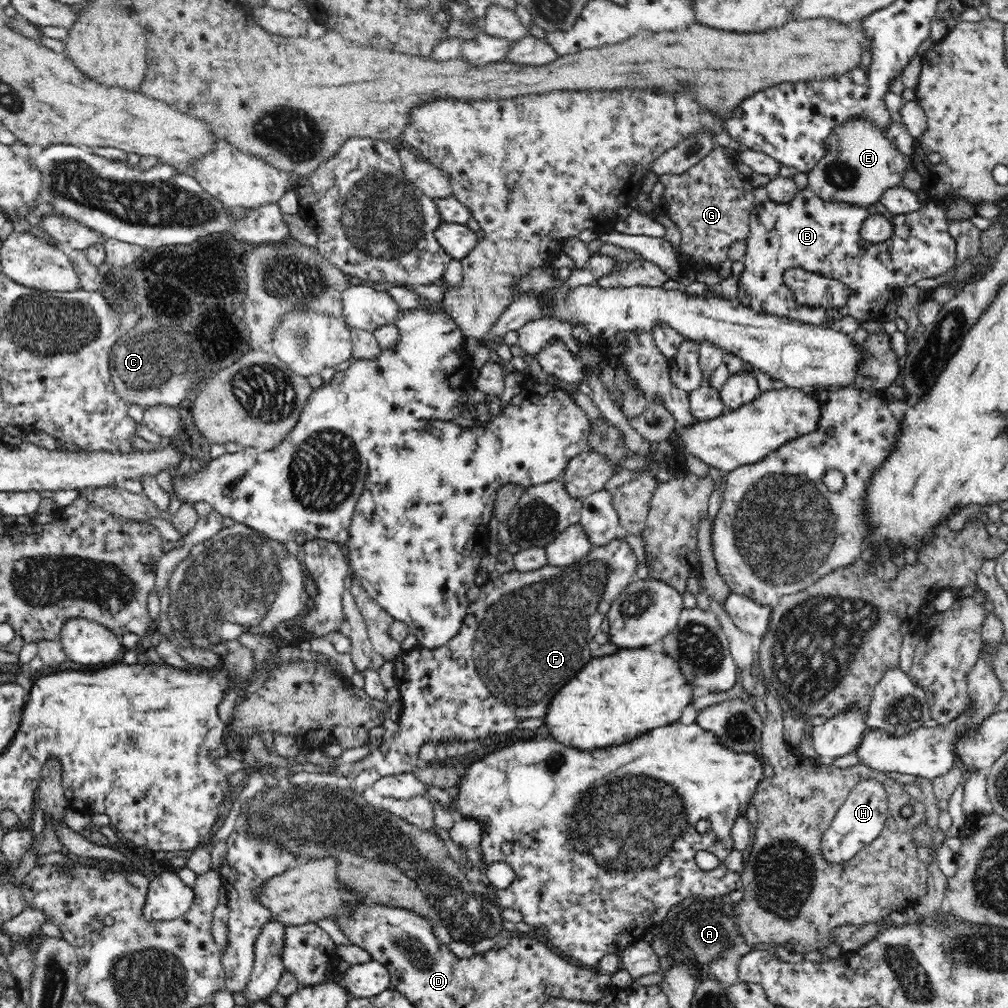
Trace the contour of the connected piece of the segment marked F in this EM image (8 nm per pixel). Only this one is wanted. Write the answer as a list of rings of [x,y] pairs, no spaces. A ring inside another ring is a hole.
[[[621,532],[621,535],[614,540],[610,540],[608,544],[600,546],[593,546],[592,550],[574,564],[568,566],[552,566],[546,565],[542,568],[531,570],[530,572],[520,572],[514,570],[501,574],[496,580],[491,580],[480,587],[480,591],[476,600],[468,603],[466,608],[465,623],[463,628],[460,628],[458,634],[451,638],[445,645],[439,646],[434,650],[428,648],[417,647],[407,652],[402,652],[395,660],[395,682],[400,689],[401,696],[401,717],[399,723],[396,724],[397,733],[394,736],[387,735],[384,742],[378,747],[374,748],[372,752],[364,759],[356,762],[356,766],[347,773],[347,776],[341,774],[342,784],[349,787],[351,790],[362,792],[362,788],[366,784],[374,784],[383,776],[390,776],[393,774],[402,774],[410,772],[414,766],[418,764],[418,748],[426,742],[466,742],[469,744],[470,740],[483,739],[486,736],[493,734],[500,734],[503,732],[510,732],[516,728],[522,720],[527,718],[543,718],[546,714],[552,696],[572,678],[576,676],[576,672],[580,672],[584,664],[588,664],[593,658],[590,657],[590,641],[600,631],[602,620],[607,616],[607,612],[611,604],[616,600],[617,596],[630,584],[630,580],[636,577],[638,570],[638,559],[634,555],[634,551],[630,547],[630,543],[626,540],[627,533]]]

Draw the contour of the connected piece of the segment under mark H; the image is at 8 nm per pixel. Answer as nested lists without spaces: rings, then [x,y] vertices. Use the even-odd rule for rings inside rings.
[[[860,779],[838,809],[831,826],[822,836],[824,859],[830,863],[844,863],[851,860],[881,834],[888,820],[888,809],[887,794],[882,783],[876,779]]]

